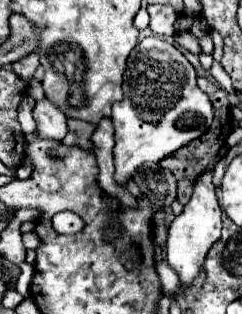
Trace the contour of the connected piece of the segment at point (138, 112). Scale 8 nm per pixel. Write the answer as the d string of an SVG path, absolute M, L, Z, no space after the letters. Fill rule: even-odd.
M144 38L128 56L124 72L124 98L112 106L116 130L114 164L116 182L126 184L134 170L144 162L160 162L188 142L200 138L212 124L212 102L198 88L196 72L186 56L164 38Z

